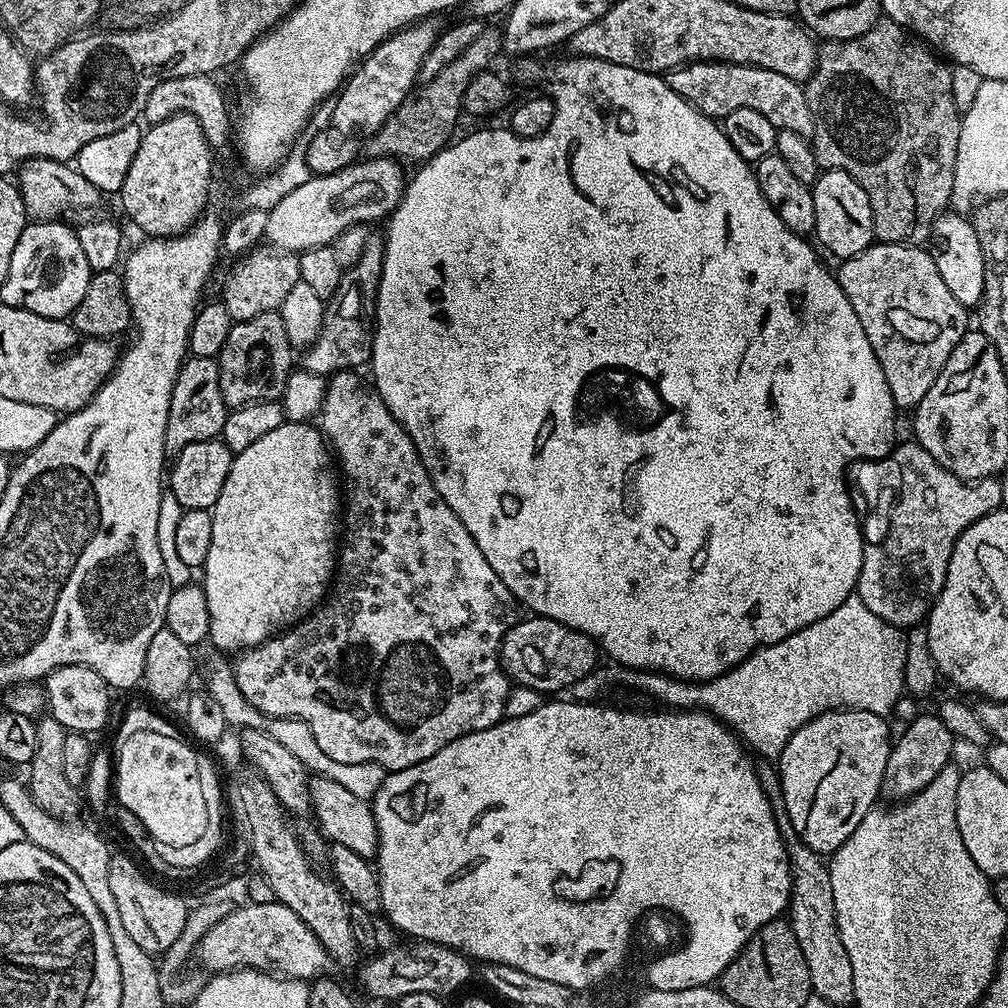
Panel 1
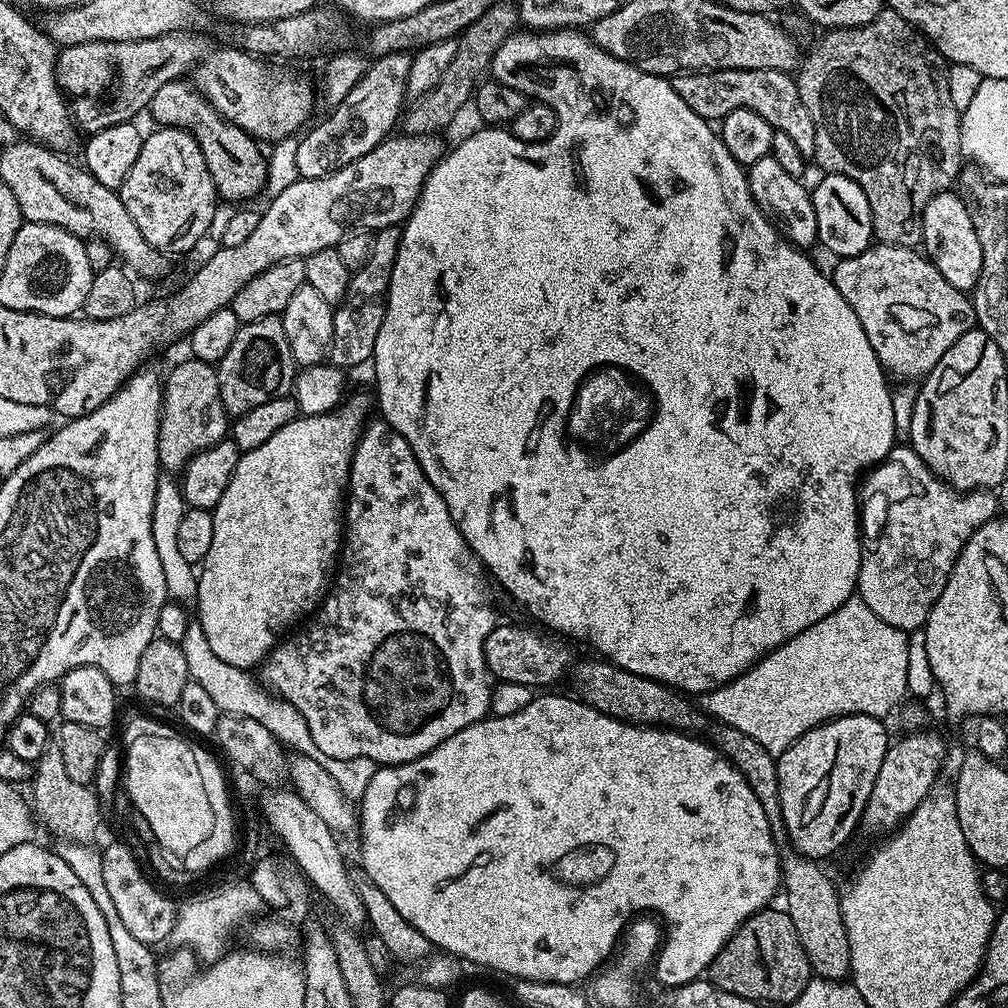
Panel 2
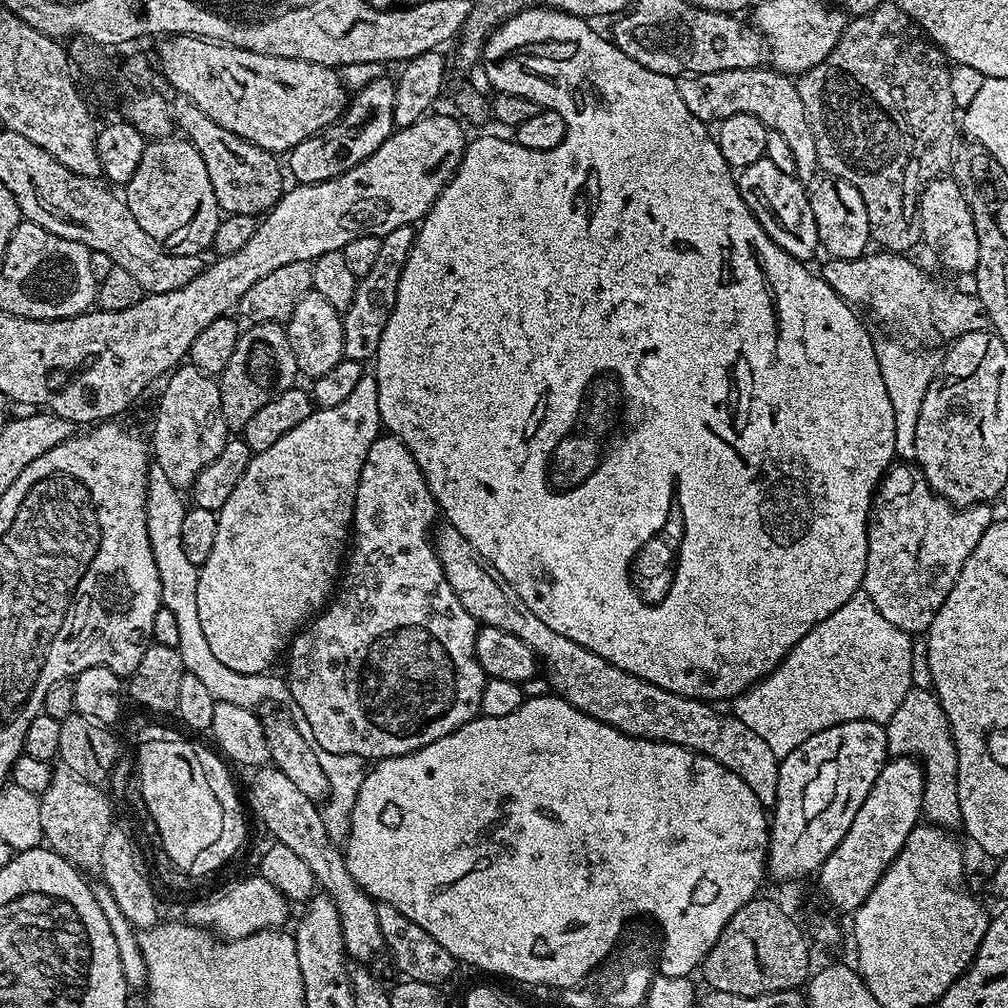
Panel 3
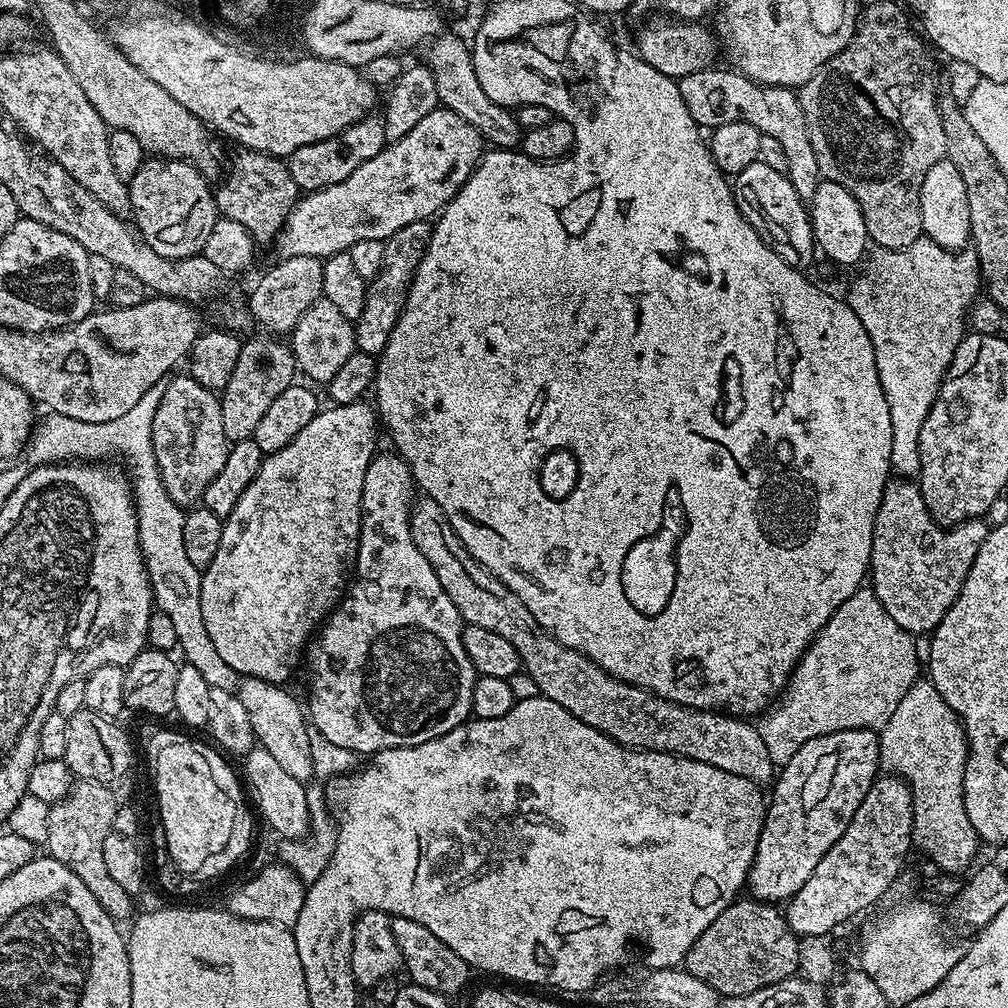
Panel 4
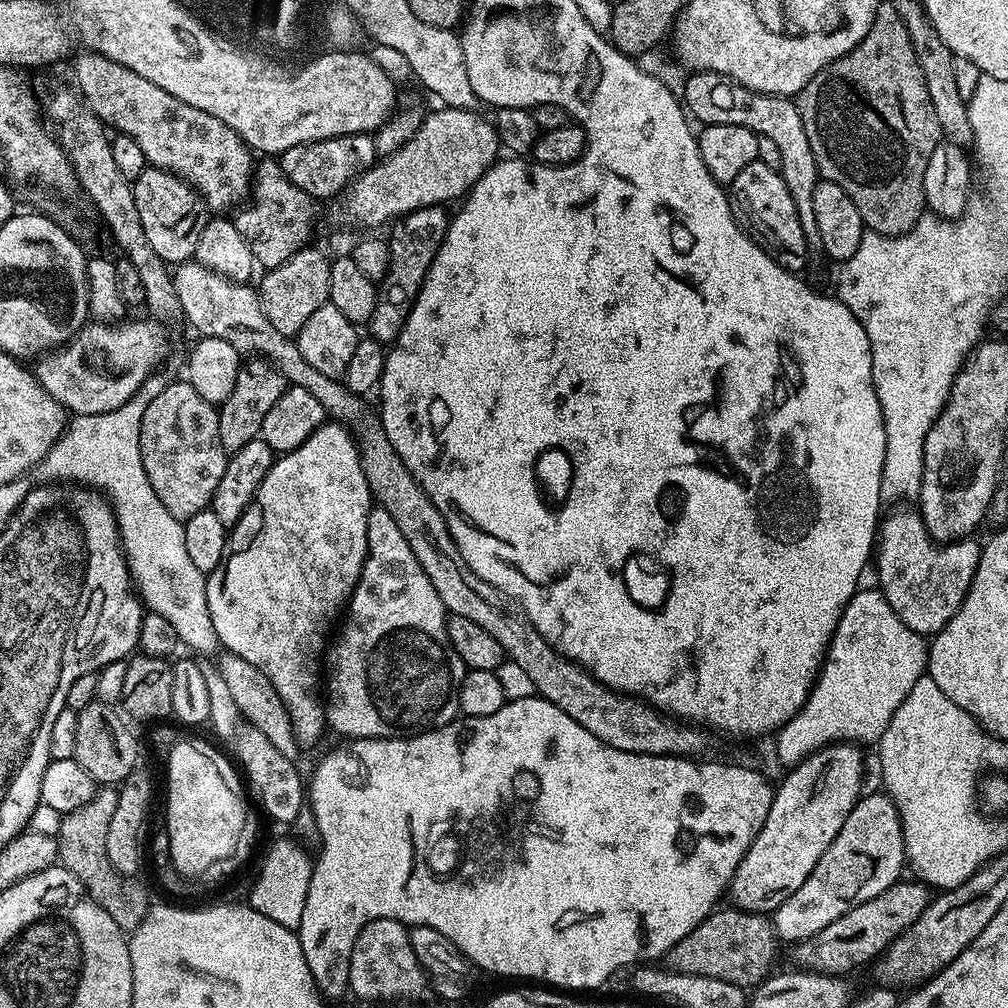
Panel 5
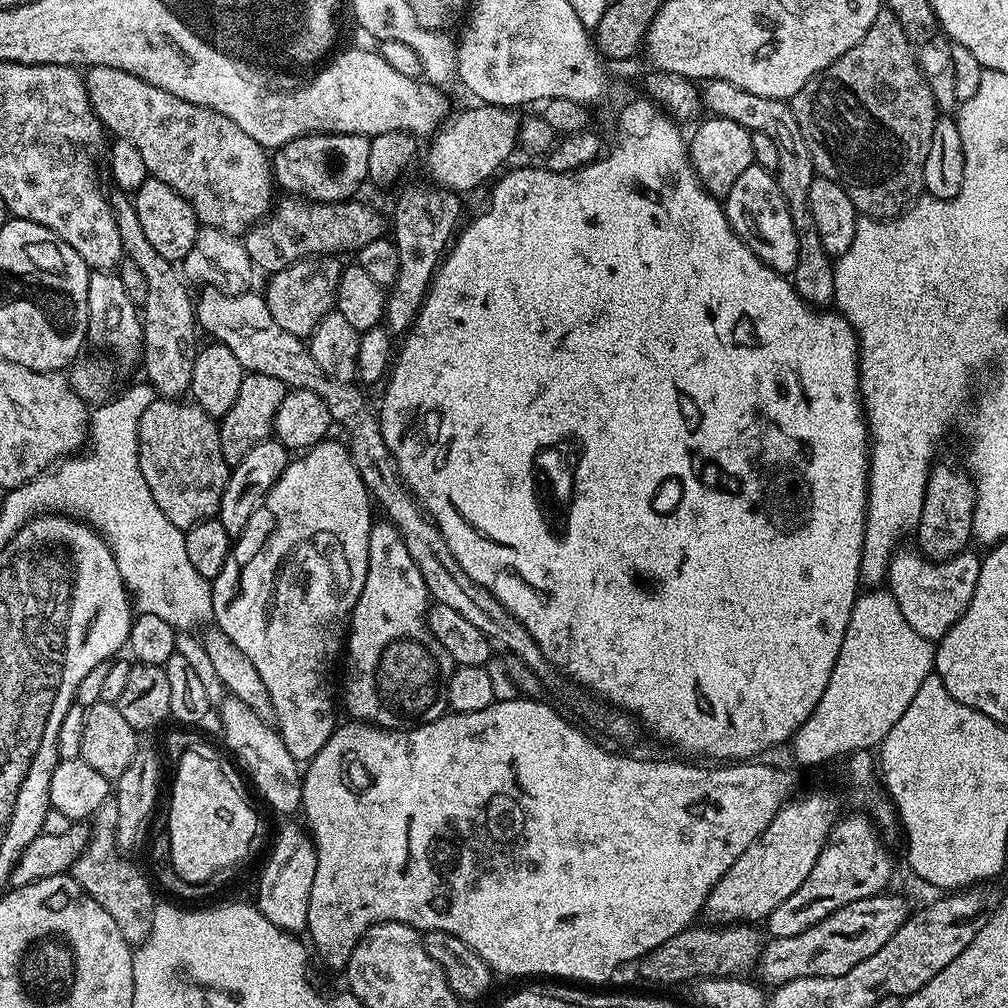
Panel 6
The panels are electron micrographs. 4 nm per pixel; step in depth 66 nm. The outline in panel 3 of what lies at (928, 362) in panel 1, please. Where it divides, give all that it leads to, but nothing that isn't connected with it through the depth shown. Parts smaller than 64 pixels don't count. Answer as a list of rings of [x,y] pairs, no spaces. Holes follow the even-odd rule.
[[[883,250],[876,252],[876,254],[868,252],[858,259],[850,260],[831,257],[826,260],[826,264],[818,268],[818,275],[849,304],[861,309],[864,307],[880,321],[886,324],[896,324],[910,332],[934,334],[940,338],[946,338],[945,340],[953,340],[962,334],[985,332],[991,327],[989,314],[975,293],[952,292],[940,286],[907,255]]]

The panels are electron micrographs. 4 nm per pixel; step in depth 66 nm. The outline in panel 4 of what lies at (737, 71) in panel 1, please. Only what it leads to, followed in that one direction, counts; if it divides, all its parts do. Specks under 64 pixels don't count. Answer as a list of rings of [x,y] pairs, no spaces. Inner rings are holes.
[[[713,66],[694,74],[686,74],[679,77],[678,83],[682,102],[686,102],[686,110],[690,114],[690,118],[694,118],[694,122],[701,129],[711,130],[726,122],[750,122],[760,131],[761,136],[769,136],[777,140],[782,145],[782,150],[786,150],[786,166],[788,167],[786,175],[794,186],[794,190],[798,190],[798,198],[805,202],[812,201],[814,190],[818,190],[822,177],[818,170],[818,157],[814,154],[814,145],[810,143],[810,130],[806,126],[806,114],[802,114],[799,95],[793,89],[759,84],[757,80],[752,80],[728,66],[725,68]]]

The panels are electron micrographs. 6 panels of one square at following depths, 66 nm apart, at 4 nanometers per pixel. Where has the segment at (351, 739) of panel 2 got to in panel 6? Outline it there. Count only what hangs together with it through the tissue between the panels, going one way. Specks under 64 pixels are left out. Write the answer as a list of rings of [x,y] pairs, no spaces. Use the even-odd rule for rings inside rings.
[[[377,519],[370,530],[370,546],[368,547],[368,569],[366,570],[366,582],[362,586],[362,594],[358,594],[358,602],[353,606],[350,619],[346,625],[346,647],[342,652],[342,664],[344,660],[344,704],[348,707],[348,712],[353,721],[365,724],[374,724],[377,728],[390,728],[393,730],[403,730],[415,728],[418,724],[434,722],[438,717],[445,715],[449,711],[448,706],[448,683],[454,671],[454,661],[452,655],[438,642],[428,625],[428,609],[430,607],[430,597],[428,587],[418,570],[414,566],[414,558],[410,558],[410,550],[406,550],[406,542],[402,542],[400,532],[389,519]]]

